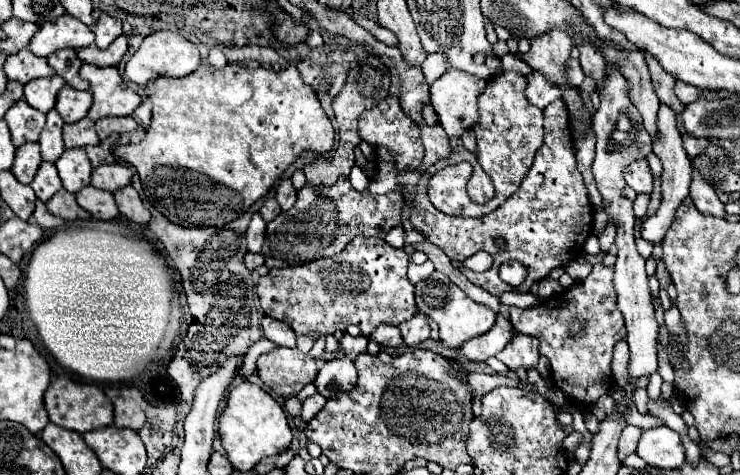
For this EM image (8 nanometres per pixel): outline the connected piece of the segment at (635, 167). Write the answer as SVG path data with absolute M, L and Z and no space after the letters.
M647 160L631 162L631 164L625 168L625 182L627 182L637 194L639 194L639 192L651 194L651 190L653 190L653 176L651 176L651 170L649 170Z

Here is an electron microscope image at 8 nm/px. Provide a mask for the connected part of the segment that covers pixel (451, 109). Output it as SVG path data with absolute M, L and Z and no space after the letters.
M447 70L431 84L431 104L449 138L461 136L477 122L477 98L485 84L463 70Z

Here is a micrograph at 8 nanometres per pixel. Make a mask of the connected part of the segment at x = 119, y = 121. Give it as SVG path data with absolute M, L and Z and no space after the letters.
M107 116L107 118L101 118L95 128L97 128L97 136L101 140L105 140L113 132L123 134L123 132L135 130L137 128L137 122L131 116Z

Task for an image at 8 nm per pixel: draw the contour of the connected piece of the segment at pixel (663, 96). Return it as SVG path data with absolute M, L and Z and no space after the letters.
M643 52L643 54L645 54L647 66L649 66L649 72L651 72L651 80L653 80L653 88L655 88L655 92L657 92L659 100L661 100L661 102L667 102L671 108L677 110L677 126L679 126L679 132L685 134L685 130L683 130L683 126L681 126L681 120L679 120L679 114L681 114L681 110L683 110L685 106L677 100L677 96L675 96L675 92L673 92L673 86L675 86L677 80L675 80L669 72L665 72L663 66L661 66L649 52Z

